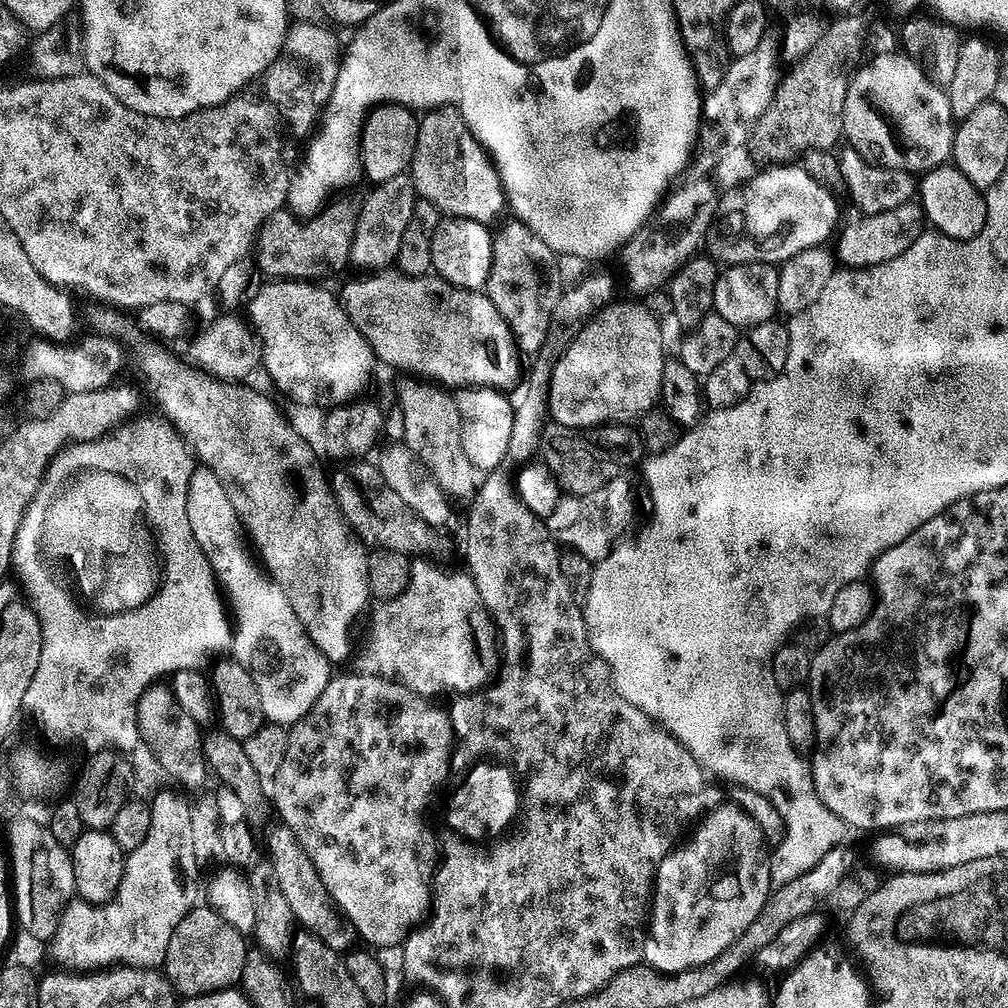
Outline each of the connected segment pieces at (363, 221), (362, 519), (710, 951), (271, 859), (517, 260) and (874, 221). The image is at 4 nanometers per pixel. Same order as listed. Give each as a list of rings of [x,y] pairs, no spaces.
[[[411,175],[386,178],[386,182],[375,185],[373,192],[358,204],[354,242],[350,246],[350,261],[364,270],[388,270],[395,265],[398,246],[402,244],[402,233],[406,222],[410,222],[418,199]]]
[[[361,458],[355,462],[348,462],[340,469],[341,472],[331,473],[330,483],[332,493],[336,496],[336,503],[344,520],[356,533],[356,537],[369,549],[385,548],[398,550],[398,554],[406,554],[412,558],[436,558],[439,552],[448,548],[448,540],[430,522],[418,518],[414,510],[382,478],[379,467],[375,463],[367,464],[368,460]]]
[[[735,802],[720,804],[711,812],[712,809],[691,829],[692,837],[688,841],[685,839],[679,846],[673,847],[672,851],[668,852],[666,858],[662,858],[662,862],[656,867],[656,879],[652,886],[650,901],[650,919],[646,924],[642,960],[647,967],[656,968],[659,972],[681,972],[687,968],[697,968],[708,962],[710,958],[717,957],[726,946],[730,946],[730,942],[734,942],[734,938],[738,938],[738,934],[742,934],[742,930],[746,930],[746,926],[750,926],[750,922],[754,922],[754,918],[758,918],[768,893],[774,887],[768,869],[769,857],[766,855],[763,831],[755,824],[754,818],[744,812]]]
[[[282,822],[277,823],[277,828],[272,829],[268,834],[266,860],[272,865],[278,890],[282,890],[290,906],[290,914],[294,914],[297,925],[303,931],[322,938],[322,942],[326,942],[330,950],[341,954],[349,951],[355,945],[352,943],[357,943],[358,940],[355,926],[332,901],[332,895],[326,890],[322,878],[318,878],[318,870],[314,870],[314,862],[310,862],[306,850],[302,850],[296,835]]]
[[[508,218],[500,229],[492,232],[492,261],[483,291],[490,298],[490,302],[494,302],[498,314],[502,314],[502,318],[510,326],[521,353],[536,352],[548,340],[548,328],[553,327],[552,311],[562,291],[559,262],[561,263],[558,254],[550,250],[550,246],[546,246],[546,242],[542,242],[542,238],[538,238],[538,234],[534,234],[534,230],[530,230],[521,220]]]
[[[915,199],[902,202],[902,206],[894,206],[894,210],[882,210],[873,216],[861,215],[859,219],[845,228],[843,225],[834,244],[837,261],[848,268],[869,268],[890,262],[890,258],[898,258],[898,254],[910,250],[910,246],[914,246],[916,239],[926,230],[924,208]]]

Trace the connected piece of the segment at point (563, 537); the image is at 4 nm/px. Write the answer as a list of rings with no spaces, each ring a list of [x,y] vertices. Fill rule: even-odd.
[[[615,484],[581,496],[561,495],[558,506],[554,506],[554,514],[546,518],[549,534],[557,545],[573,552],[581,552],[593,562],[608,557],[608,539],[611,538],[612,532],[619,530],[620,520],[628,516],[628,500],[624,497],[628,488],[624,484]]]

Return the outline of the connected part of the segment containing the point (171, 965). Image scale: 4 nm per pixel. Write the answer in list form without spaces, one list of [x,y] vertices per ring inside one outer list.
[[[193,906],[174,926],[174,934],[170,934],[170,946],[166,946],[166,958],[162,965],[162,971],[168,983],[181,997],[207,996],[210,992],[220,992],[224,988],[239,985],[242,978],[242,966],[246,966],[246,954],[250,951],[250,944],[246,941],[245,933],[239,932],[226,918],[217,914],[211,906]]]

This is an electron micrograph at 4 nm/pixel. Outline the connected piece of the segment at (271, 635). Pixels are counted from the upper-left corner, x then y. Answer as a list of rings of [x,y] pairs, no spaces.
[[[197,465],[193,467],[190,476],[189,489],[186,492],[186,518],[189,519],[190,530],[193,531],[194,538],[198,541],[198,546],[201,547],[202,552],[206,555],[206,560],[210,564],[212,576],[217,582],[217,587],[225,600],[232,624],[232,642],[230,645],[231,659],[236,660],[240,666],[254,679],[254,686],[257,687],[258,695],[261,697],[262,712],[265,719],[271,724],[281,724],[284,727],[294,725],[303,718],[310,710],[310,706],[317,700],[319,694],[328,685],[328,681],[332,677],[332,664],[327,660],[320,650],[314,646],[313,639],[306,633],[305,626],[298,619],[298,614],[291,609],[290,602],[286,599],[286,594],[282,593],[281,587],[274,583],[271,576],[267,574],[263,565],[255,558],[255,555],[250,554],[250,549],[247,533],[243,529],[243,524],[237,516],[237,511],[234,510],[233,503],[227,497],[226,490],[222,487],[222,482],[219,482],[218,476],[212,470],[204,465]]]

